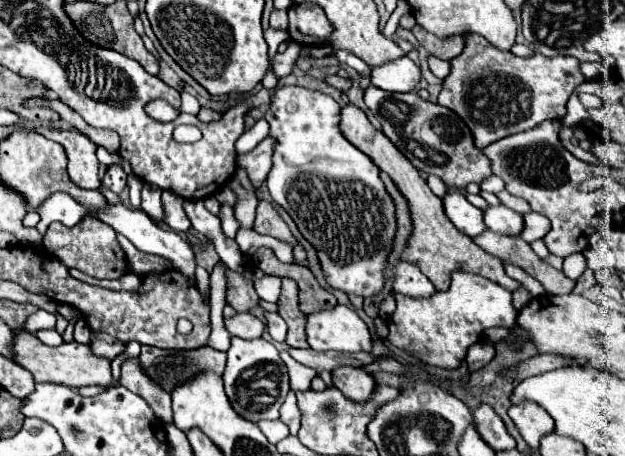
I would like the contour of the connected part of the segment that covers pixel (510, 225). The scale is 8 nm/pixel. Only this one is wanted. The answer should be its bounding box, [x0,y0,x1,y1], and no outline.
[483,205,521,235]

